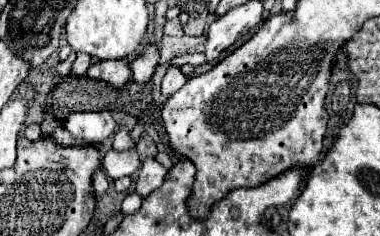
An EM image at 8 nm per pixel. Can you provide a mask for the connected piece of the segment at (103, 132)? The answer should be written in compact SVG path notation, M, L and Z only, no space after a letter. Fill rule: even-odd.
M109 111L95 113L71 113L65 121L65 129L75 137L89 143L101 143L113 135L117 123Z

